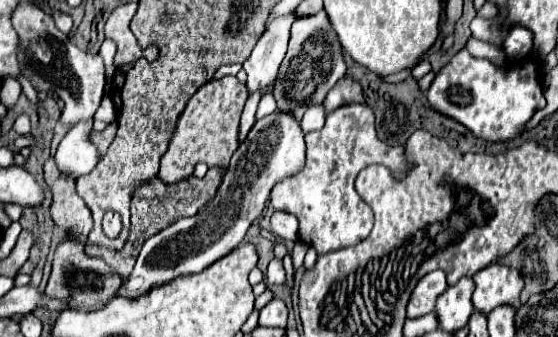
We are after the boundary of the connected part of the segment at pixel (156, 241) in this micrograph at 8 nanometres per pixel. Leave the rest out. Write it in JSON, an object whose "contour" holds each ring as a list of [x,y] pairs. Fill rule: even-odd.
{"contour":[[[271,113],[259,121],[255,121],[253,129],[241,141],[237,151],[231,157],[231,163],[223,175],[223,183],[217,189],[213,201],[205,207],[205,219],[199,219],[199,213],[187,219],[179,219],[157,235],[149,237],[137,257],[135,269],[129,275],[127,283],[121,285],[117,295],[121,297],[139,297],[151,289],[151,285],[163,285],[163,281],[171,281],[171,277],[179,277],[183,273],[199,273],[211,261],[227,255],[235,249],[249,225],[261,215],[265,203],[269,201],[269,193],[275,183],[293,177],[305,165],[305,141],[299,121],[287,117],[287,113]],[[265,147],[271,147],[265,159]]]}

